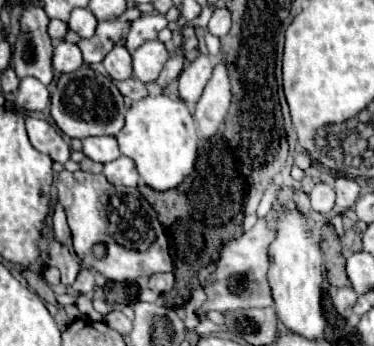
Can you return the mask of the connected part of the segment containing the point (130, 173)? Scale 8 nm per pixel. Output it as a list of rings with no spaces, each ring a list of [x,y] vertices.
[[[121,156],[121,158],[105,164],[103,174],[115,186],[137,186],[137,182],[139,182],[135,162],[127,156]]]

